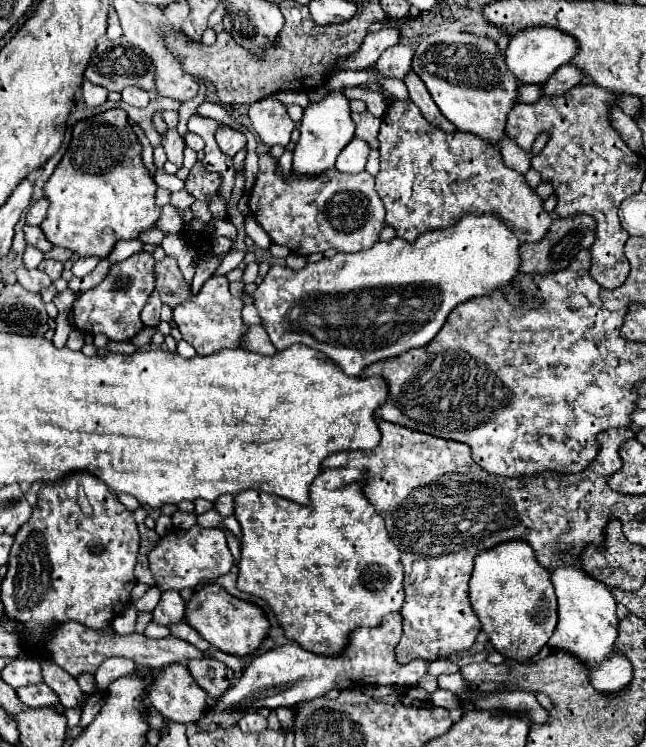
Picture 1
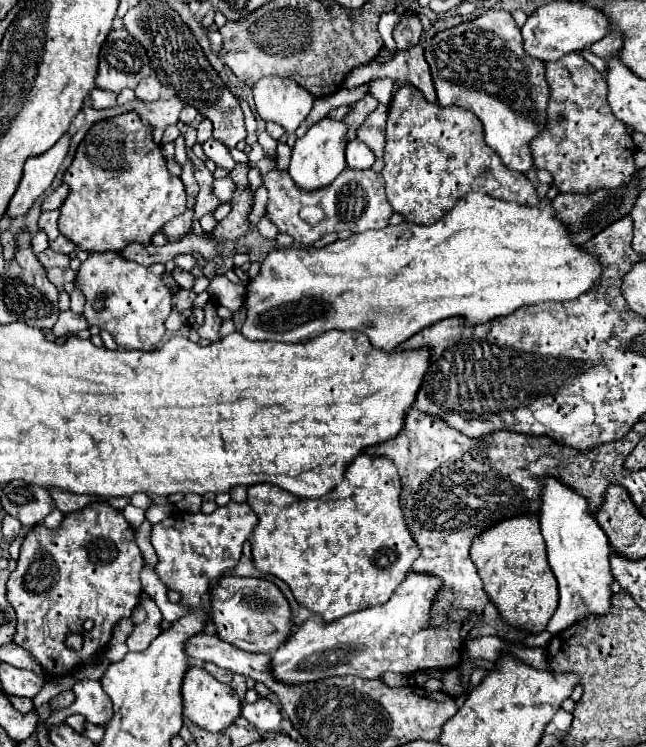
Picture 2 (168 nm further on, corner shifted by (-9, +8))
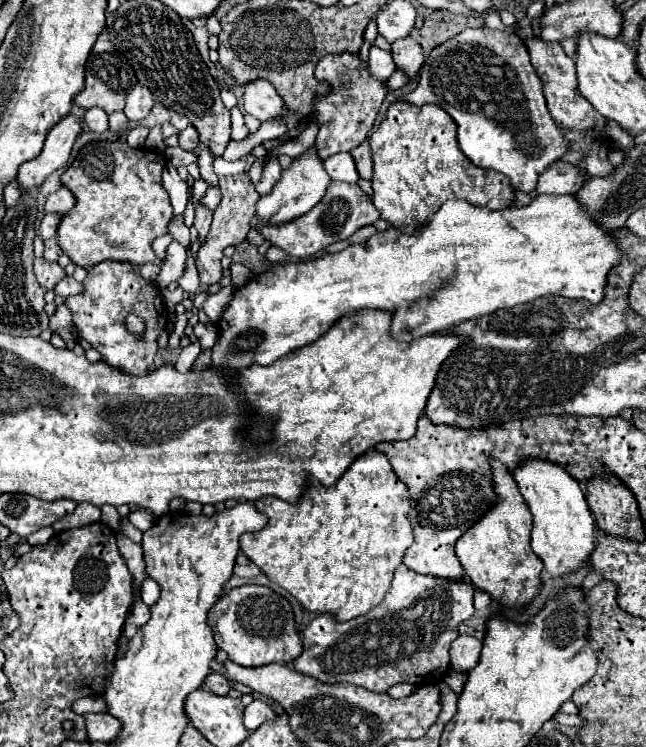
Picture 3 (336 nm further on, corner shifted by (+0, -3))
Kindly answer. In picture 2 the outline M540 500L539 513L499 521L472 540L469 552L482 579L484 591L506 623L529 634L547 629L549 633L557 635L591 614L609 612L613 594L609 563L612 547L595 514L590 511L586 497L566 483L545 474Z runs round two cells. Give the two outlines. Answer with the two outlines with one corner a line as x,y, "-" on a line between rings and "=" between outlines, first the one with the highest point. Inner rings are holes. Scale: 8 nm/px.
545,474
540,500
540,530
559,592
558,608
546,629
557,635
591,614
609,612
613,594
610,589
613,577
609,563
612,547
608,536
596,521
595,514
590,511
586,497
572,490
566,483
=
539,514
499,521
472,540
469,552
482,579
484,591
504,621
529,634
544,631
558,608
559,592
556,576
547,558

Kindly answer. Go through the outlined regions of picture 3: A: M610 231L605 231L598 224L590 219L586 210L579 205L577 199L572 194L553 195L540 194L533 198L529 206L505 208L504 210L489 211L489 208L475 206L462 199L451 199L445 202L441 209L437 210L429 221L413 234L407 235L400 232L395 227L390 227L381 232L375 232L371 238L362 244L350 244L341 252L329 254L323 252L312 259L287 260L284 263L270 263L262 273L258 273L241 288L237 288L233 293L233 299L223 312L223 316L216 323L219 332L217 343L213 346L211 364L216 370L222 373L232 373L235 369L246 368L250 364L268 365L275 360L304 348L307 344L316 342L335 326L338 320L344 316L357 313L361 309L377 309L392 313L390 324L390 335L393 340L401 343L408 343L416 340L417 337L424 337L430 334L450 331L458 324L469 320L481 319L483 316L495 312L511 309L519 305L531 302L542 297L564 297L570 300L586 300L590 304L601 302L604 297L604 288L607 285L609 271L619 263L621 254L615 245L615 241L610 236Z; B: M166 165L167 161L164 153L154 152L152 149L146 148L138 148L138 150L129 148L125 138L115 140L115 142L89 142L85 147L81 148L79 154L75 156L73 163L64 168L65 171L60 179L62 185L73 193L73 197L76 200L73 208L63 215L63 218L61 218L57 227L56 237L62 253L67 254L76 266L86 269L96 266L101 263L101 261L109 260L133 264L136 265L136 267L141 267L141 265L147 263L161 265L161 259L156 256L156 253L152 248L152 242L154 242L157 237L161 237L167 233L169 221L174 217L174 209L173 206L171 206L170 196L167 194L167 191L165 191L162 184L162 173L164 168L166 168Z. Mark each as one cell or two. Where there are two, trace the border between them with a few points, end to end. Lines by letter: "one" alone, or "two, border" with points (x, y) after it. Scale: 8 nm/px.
A: one
B: one

